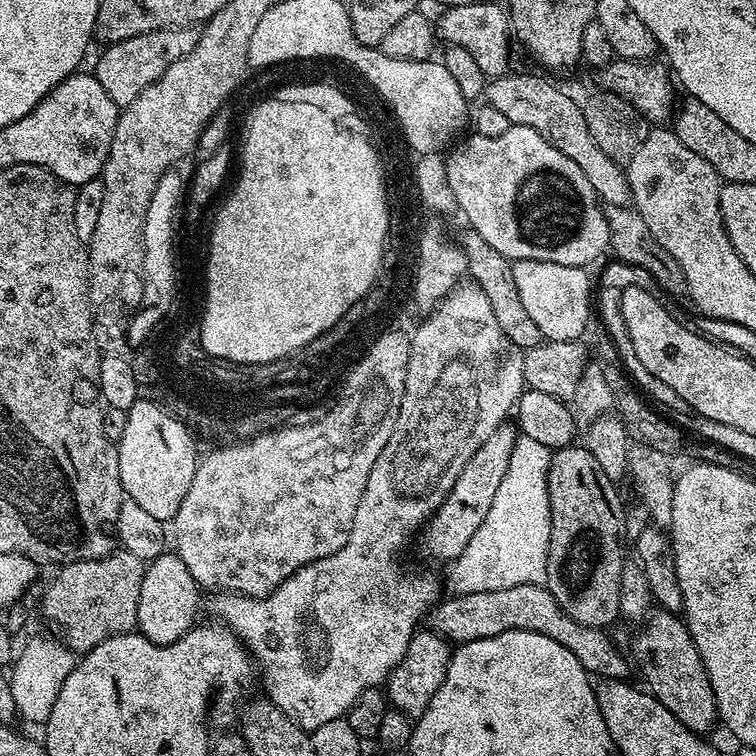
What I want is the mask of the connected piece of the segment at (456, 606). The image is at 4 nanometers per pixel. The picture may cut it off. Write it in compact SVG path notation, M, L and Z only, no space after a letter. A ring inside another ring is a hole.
M523 584L510 586L506 590L482 590L482 594L452 594L449 597L449 600L441 599L431 609L430 628L453 645L474 642L478 638L494 638L494 634L506 634L514 630L541 632L546 634L546 638L554 638L554 642L566 646L566 650L570 650L570 654L574 654L574 658L578 658L578 662L582 662L590 674L610 680L622 680L629 675L629 661L626 656L624 661L623 654L612 645L611 638L607 636L609 633L602 628L591 628L574 622L574 618L570 618L570 614L558 606L544 584Z

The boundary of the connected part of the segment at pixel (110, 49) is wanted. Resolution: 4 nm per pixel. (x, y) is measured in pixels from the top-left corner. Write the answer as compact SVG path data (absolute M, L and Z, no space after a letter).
M189 26L159 28L150 34L126 38L117 44L108 44L105 52L96 60L94 75L98 78L98 82L102 82L102 90L106 90L110 98L114 98L117 109L123 110L130 102L134 102L134 98L138 98L138 94L142 94L142 90L146 90L146 86L162 78L162 74L166 74L166 70L170 70L174 62L184 60L186 54L194 50L197 39L197 29Z

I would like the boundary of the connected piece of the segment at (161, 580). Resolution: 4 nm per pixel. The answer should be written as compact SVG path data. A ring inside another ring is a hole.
M166 550L160 557L147 561L142 578L142 594L138 594L136 628L141 636L155 644L178 642L197 623L201 589L186 570L186 562L175 551Z

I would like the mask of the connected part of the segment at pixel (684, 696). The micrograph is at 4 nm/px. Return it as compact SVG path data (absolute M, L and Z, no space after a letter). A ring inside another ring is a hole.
M656 610L635 629L635 632L636 637L632 640L633 657L631 656L631 659L634 664L634 659L636 659L636 664L640 667L641 674L644 675L645 682L643 681L643 683L646 685L647 691L656 696L658 702L662 702L662 706L666 706L666 710L670 710L670 714L674 714L674 718L678 718L678 722L682 722L682 726L686 726L697 734L708 734L712 723L715 725L718 720L716 699L714 690L710 686L710 678L706 674L706 666L698 654L698 646L694 646L694 638L690 638L687 623L675 612Z

